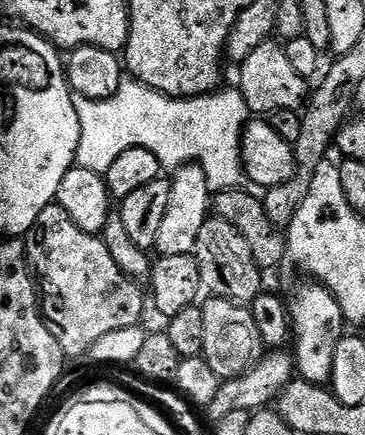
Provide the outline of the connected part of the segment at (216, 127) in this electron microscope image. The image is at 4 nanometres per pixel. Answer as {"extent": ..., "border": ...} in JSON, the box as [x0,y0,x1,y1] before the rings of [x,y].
{"extent":[74,79,264,198],"border":[[[125,79],[110,95],[110,99],[95,101],[85,97],[74,96],[74,111],[78,111],[80,138],[76,152],[76,165],[86,171],[101,175],[108,173],[114,159],[130,147],[142,147],[158,159],[161,170],[175,171],[181,165],[197,164],[204,170],[209,190],[213,194],[227,189],[243,188],[244,192],[263,198],[264,189],[258,183],[248,180],[244,174],[244,160],[240,154],[240,139],[244,136],[244,126],[250,120],[250,110],[239,88],[221,88],[215,93],[204,93],[201,97],[167,97],[164,93],[146,87],[141,81]]]}

